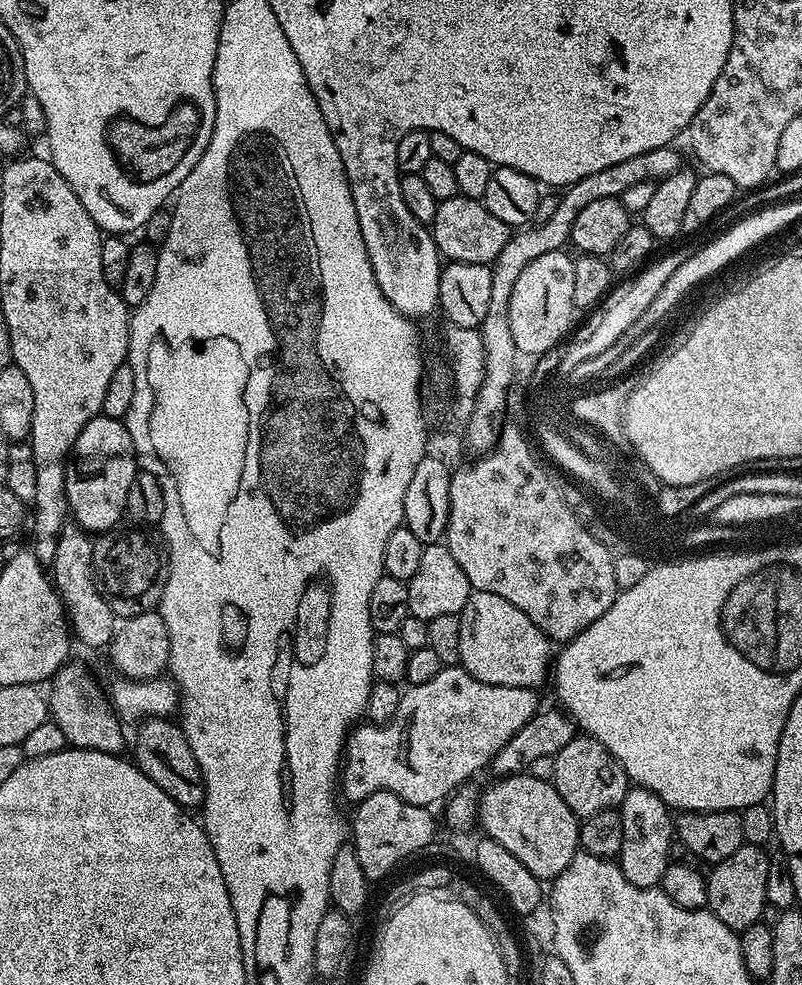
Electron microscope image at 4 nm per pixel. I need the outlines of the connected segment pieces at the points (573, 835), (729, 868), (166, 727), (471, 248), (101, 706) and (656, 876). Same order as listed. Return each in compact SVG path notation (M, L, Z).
M520 772L516 776L502 776L493 779L493 784L478 796L478 824L487 839L498 842L530 870L530 874L537 876L541 882L555 880L566 866L576 857L580 848L580 820L572 813L570 806L562 802L562 794L554 787L551 780L534 778L527 772Z
M743 844L730 858L718 862L707 873L708 907L718 922L726 922L733 932L745 932L752 924L761 923L760 915L767 900L767 870L770 861L769 854L758 844Z
M150 716L146 720L139 721L137 728L140 729L136 732L134 763L137 768L142 770L142 774L146 774L146 778L150 778L150 782L154 782L154 786L162 786L162 790L166 790L166 794L170 794L170 798L174 798L174 802L178 802L189 810L196 810L204 803L204 778L202 770L194 758L194 750L190 750L190 742L186 742L183 727L177 721L175 724L174 721L175 719L163 716Z
M459 195L449 200L441 200L436 205L436 213L430 225L436 248L445 261L474 262L491 265L502 254L510 235L509 225L503 224L486 206L478 200Z
M68 662L59 668L50 680L52 696L47 697L50 718L66 734L69 745L74 748L89 748L111 756L123 753L124 728L116 715L109 697L96 685L96 680L80 664Z
M629 787L626 798L622 798L619 809L622 818L622 850L618 863L626 882L634 882L639 888L657 887L666 874L674 845L674 816L668 805L645 788Z

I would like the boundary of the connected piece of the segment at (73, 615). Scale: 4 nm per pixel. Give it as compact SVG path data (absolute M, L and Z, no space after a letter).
M79 526L65 527L56 543L54 558L50 565L50 579L64 606L71 635L77 641L80 639L88 648L107 649L111 645L112 639L116 637L118 617L96 585L92 569L93 543L93 537L83 528Z

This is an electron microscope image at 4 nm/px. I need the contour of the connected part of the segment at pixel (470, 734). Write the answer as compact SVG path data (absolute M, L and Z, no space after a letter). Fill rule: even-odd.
M459 666L441 668L430 682L411 685L401 695L398 714L394 714L392 720L384 724L360 722L348 733L338 781L343 799L345 796L351 802L359 802L375 792L389 792L411 804L433 806L439 800L440 803L447 801L461 784L473 779L475 772L487 769L498 750L502 750L522 726L529 724L538 711L536 695L531 688L483 684Z

